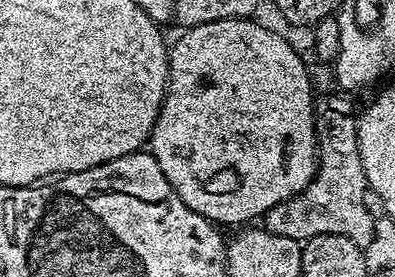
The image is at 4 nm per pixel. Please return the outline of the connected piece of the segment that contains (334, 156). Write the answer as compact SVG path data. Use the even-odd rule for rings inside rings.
M319 95L314 102L314 129L318 139L318 173L300 194L272 206L272 210L268 210L264 217L264 227L267 232L299 242L311 240L320 234L340 234L340 238L356 242L359 248L369 249L369 244L374 240L376 217L368 214L368 206L364 206L364 194L368 191L368 185L364 162L360 158L358 116L354 112L353 102L346 96Z

